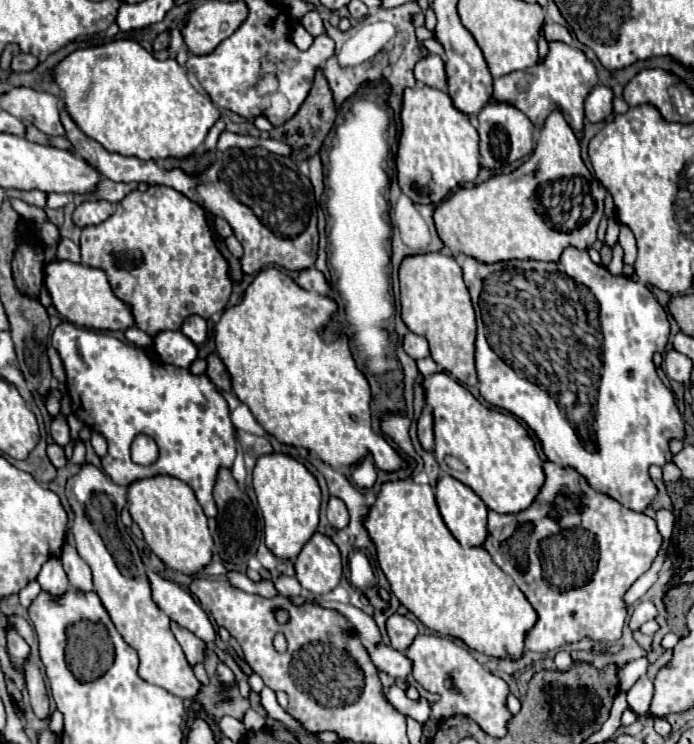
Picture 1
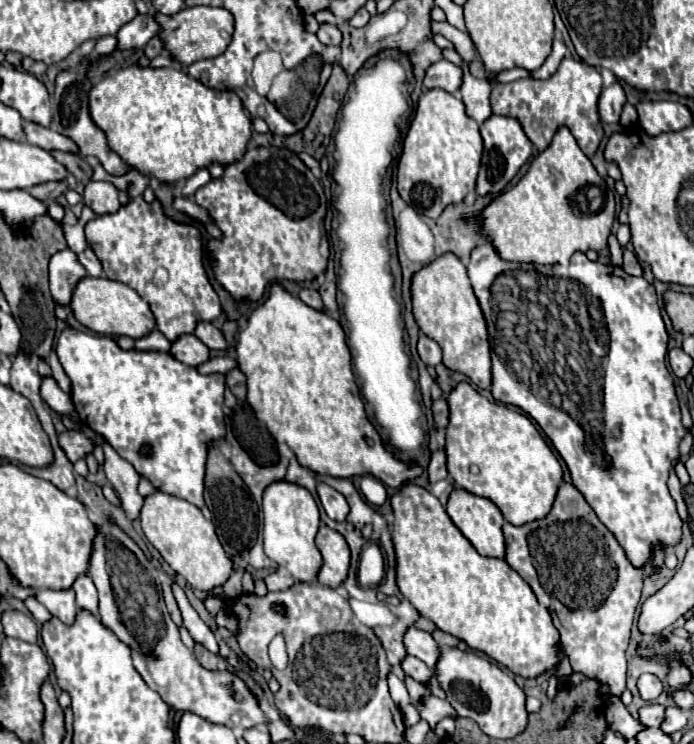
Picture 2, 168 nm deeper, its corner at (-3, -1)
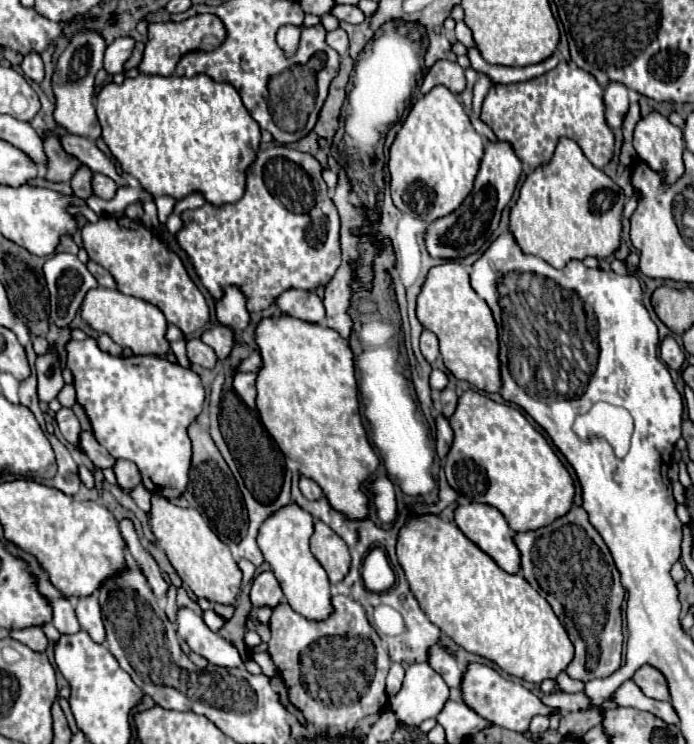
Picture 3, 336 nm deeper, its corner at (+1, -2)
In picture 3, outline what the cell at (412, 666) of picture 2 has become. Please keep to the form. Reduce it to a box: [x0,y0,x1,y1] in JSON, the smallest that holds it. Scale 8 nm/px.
[388,663,448,727]

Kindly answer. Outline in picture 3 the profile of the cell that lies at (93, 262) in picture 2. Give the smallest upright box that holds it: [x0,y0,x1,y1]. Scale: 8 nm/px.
[86,261,116,287]

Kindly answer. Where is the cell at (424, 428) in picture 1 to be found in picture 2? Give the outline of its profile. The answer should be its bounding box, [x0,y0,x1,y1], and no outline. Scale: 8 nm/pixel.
[434,398,449,428]

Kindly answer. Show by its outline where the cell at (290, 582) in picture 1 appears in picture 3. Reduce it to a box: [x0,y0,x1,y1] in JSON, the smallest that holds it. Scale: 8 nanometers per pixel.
[250,571,284,607]

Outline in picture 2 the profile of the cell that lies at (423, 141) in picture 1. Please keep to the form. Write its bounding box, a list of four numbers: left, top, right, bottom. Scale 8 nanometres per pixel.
[398,90,482,218]

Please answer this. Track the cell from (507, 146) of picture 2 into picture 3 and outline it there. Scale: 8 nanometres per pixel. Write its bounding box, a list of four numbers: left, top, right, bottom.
[426,141,522,259]

